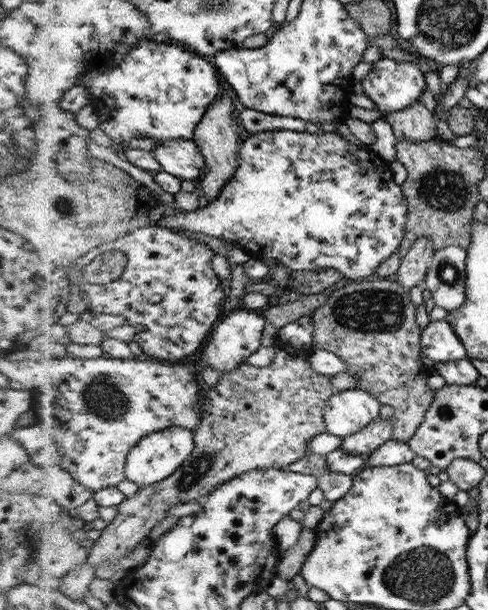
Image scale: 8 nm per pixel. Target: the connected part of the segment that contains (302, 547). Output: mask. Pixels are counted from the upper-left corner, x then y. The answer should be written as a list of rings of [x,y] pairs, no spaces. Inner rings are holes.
[[[302,528],[299,540],[283,554],[279,562],[278,576],[279,579],[292,580],[294,576],[300,574],[301,568],[312,552],[312,548],[318,538],[318,533],[309,528]]]

